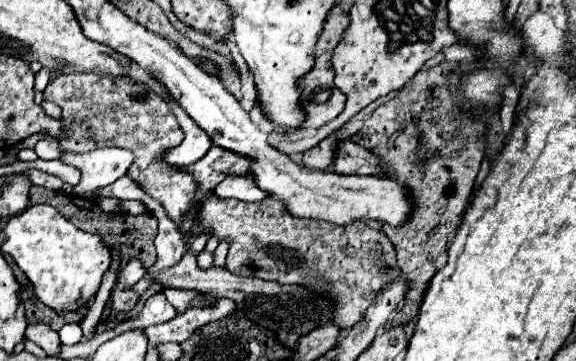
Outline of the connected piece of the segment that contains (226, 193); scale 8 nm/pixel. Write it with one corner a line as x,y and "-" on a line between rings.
236,175
236,177
226,177
218,187
216,187
218,197
238,197
240,201
262,201
268,195
262,189
256,189
256,181
248,175

